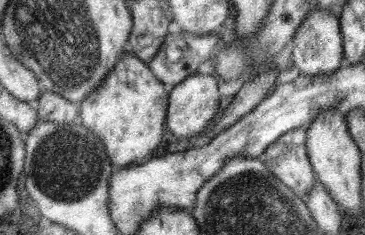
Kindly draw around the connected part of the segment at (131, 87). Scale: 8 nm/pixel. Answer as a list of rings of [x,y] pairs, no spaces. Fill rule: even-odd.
[[[127,50],[99,86],[87,93],[79,104],[45,90],[34,105],[41,121],[83,123],[105,146],[112,166],[127,168],[137,160],[143,160],[160,145],[166,126],[168,102],[167,87],[153,74],[148,63]]]

